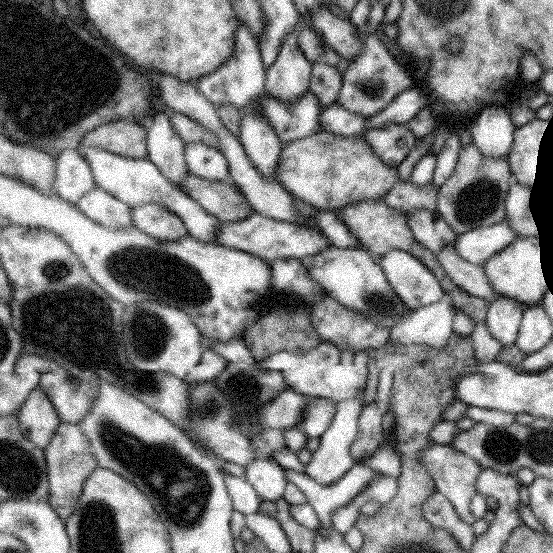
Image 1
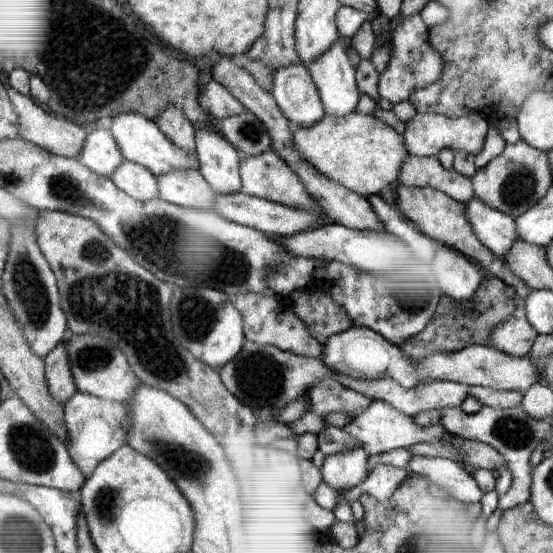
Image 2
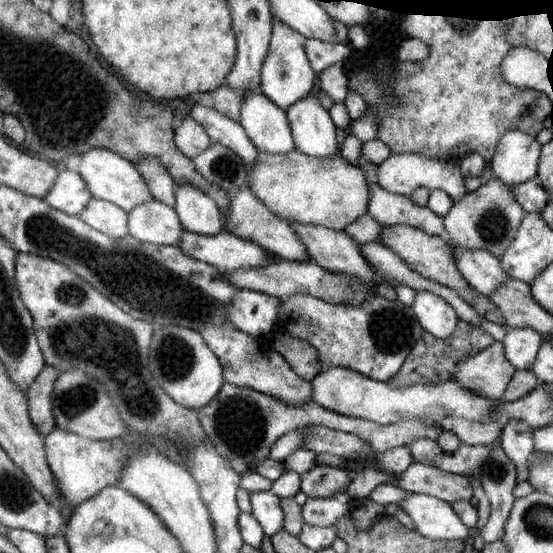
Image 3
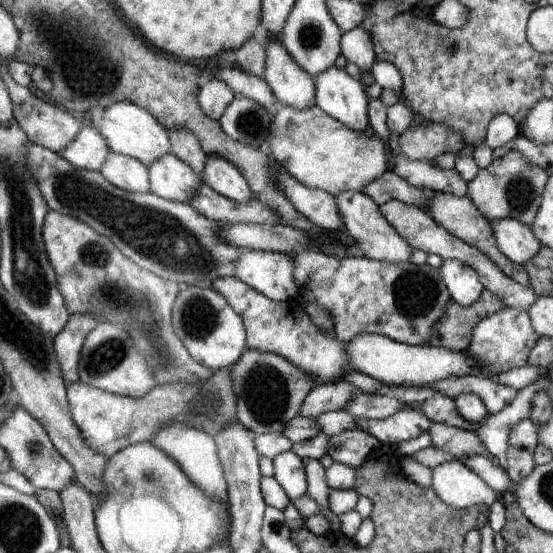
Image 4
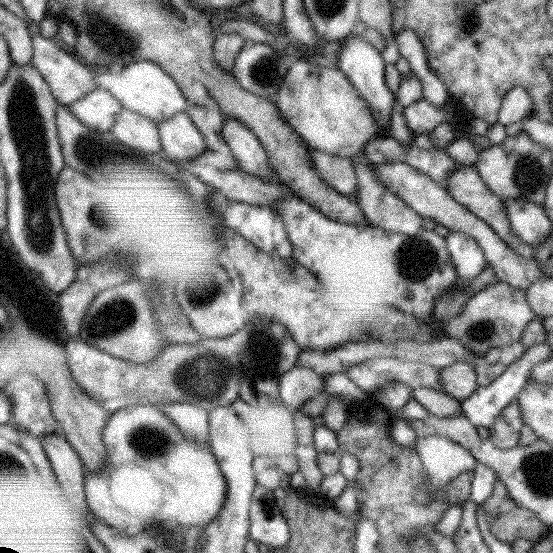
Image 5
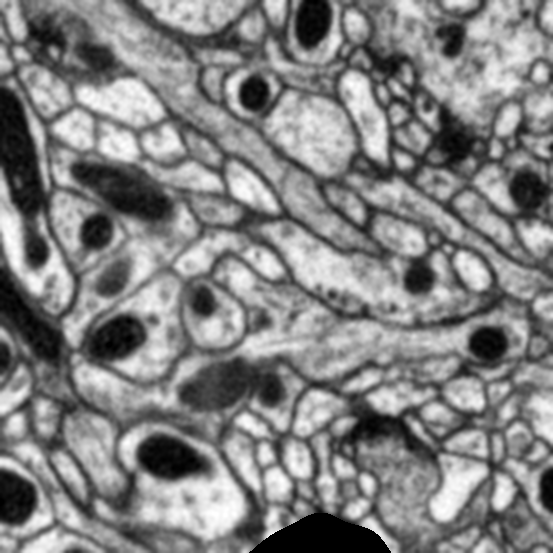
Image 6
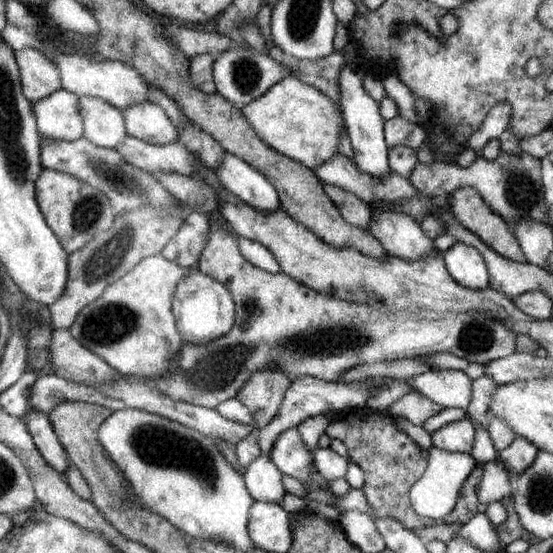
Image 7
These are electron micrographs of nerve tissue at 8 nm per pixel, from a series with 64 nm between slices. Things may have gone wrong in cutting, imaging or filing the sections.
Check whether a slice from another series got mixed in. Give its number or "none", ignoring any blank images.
none

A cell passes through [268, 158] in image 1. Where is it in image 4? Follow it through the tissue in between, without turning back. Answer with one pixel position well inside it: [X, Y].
[294, 89]

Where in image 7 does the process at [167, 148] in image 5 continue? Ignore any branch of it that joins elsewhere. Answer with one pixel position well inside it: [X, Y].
[148, 123]

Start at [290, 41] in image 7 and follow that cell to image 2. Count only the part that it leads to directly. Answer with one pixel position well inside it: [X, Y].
[315, 27]

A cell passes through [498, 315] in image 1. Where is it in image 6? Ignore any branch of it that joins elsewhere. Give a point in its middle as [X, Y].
[549, 307]

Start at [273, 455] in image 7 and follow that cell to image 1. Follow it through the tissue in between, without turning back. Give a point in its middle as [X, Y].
[269, 481]

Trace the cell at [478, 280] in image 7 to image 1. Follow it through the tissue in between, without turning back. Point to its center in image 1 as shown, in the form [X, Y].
[415, 285]

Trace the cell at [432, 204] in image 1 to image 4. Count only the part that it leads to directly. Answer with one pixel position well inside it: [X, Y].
[417, 173]

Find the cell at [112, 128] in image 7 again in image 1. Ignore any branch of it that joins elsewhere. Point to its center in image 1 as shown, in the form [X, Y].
[98, 205]

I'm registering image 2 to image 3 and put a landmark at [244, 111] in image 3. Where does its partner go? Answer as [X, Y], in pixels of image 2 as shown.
[271, 72]

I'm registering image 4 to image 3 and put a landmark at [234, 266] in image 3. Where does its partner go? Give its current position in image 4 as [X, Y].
[258, 227]

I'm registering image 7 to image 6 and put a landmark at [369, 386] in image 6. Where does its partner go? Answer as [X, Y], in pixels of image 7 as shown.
[356, 378]

